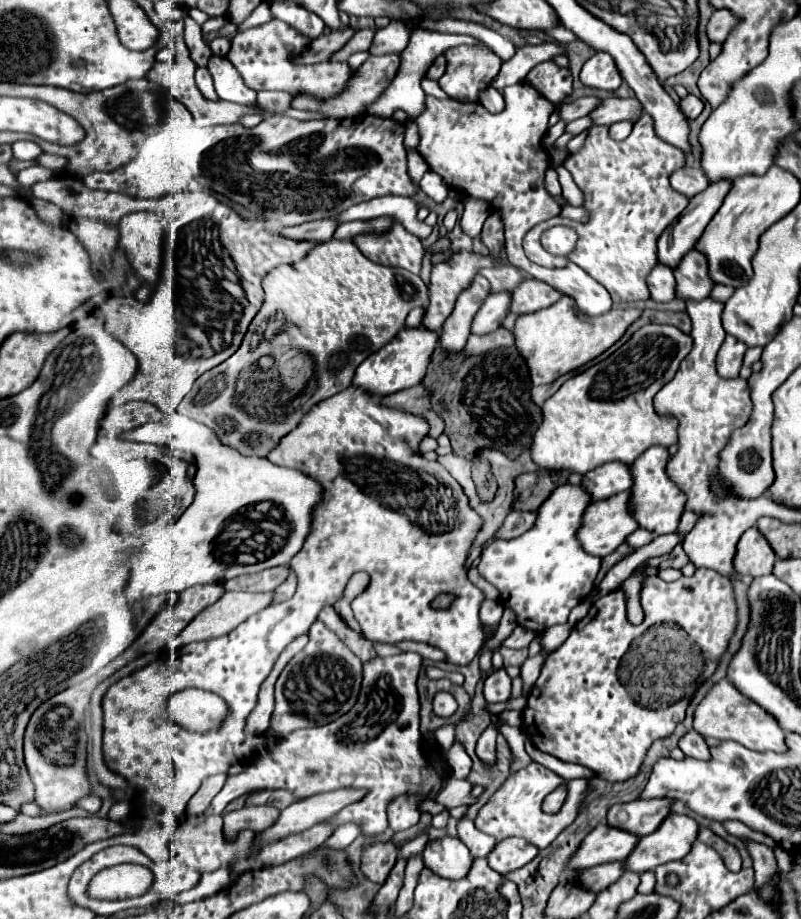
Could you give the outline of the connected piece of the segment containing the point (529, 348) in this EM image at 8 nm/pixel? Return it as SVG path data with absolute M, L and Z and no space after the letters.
M565 295L551 307L521 315L513 329L515 345L527 359L533 385L547 385L607 351L639 315L641 309L615 309L599 317L589 317L579 313L575 301Z

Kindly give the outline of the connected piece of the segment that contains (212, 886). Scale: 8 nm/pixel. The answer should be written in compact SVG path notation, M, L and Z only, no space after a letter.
M219 869L215 873L209 873L209 875L203 875L199 885L177 895L177 903L187 903L187 901L197 901L197 899L205 899L205 897L211 897L215 893L219 893L221 889L225 889L229 885L229 869Z

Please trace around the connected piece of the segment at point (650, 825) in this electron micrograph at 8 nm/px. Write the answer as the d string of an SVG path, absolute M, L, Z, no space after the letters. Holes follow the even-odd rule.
M649 799L649 801L629 801L613 805L607 813L607 823L611 827L621 827L623 831L633 831L633 835L643 837L653 833L665 817L671 813L673 799ZM625 811L625 819L619 819L619 813Z

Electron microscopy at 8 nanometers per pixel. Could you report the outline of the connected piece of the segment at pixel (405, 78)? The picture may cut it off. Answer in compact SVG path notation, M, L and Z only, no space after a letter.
M413 31L409 47L401 53L401 67L397 73L397 79L393 79L389 91L385 91L385 95L381 99L377 99L377 103L371 103L367 107L369 115L379 115L379 117L391 117L393 111L403 109L407 113L407 121L415 121L423 111L425 111L425 93L421 91L421 79L425 77L429 65L447 49L457 47L457 45L477 45L479 41L469 37L469 35L445 35L445 33L433 33L433 31Z

